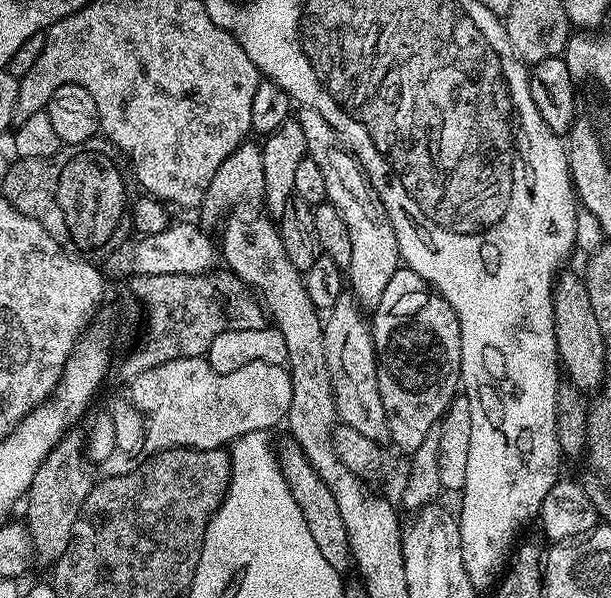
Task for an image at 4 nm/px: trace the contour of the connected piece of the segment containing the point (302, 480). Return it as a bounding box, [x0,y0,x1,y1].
[276,439,352,576]

